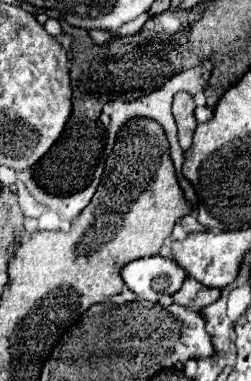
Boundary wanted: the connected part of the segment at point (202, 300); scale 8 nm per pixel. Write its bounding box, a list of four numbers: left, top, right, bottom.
[173,280,221,310]

